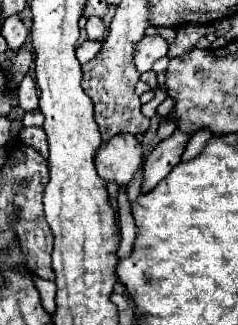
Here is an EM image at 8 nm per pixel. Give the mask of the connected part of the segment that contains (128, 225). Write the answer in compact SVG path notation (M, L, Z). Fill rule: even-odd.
M119 187L119 225L121 225L121 247L119 247L119 259L125 259L135 241L135 221L131 217L131 203L127 199L127 187Z

